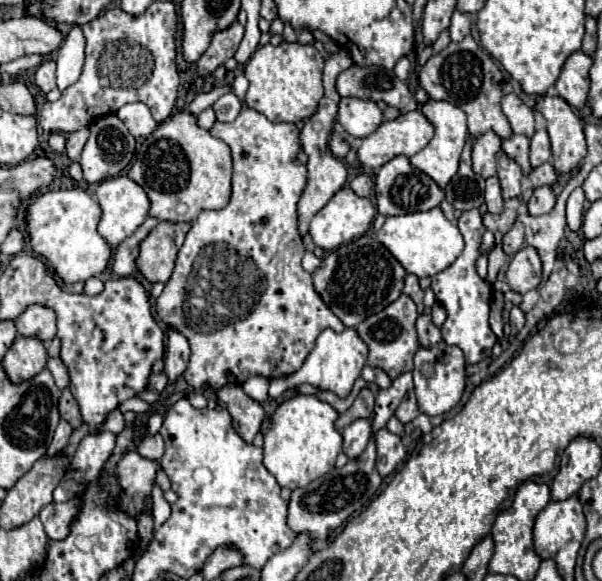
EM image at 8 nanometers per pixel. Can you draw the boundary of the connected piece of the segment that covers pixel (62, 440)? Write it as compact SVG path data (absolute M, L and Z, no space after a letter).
M60 420L56 434L54 434L54 440L46 450L46 456L58 456L68 446L72 432L74 432L74 428L70 428L70 424L66 424L66 420Z

